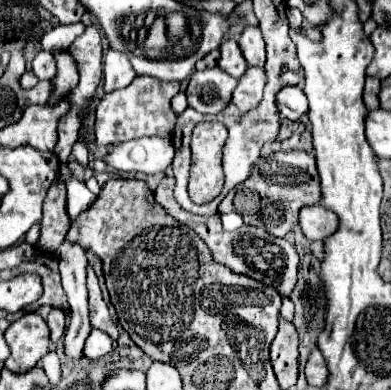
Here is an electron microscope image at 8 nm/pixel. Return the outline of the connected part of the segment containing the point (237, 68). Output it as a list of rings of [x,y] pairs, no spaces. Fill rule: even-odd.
[[[226,40],[222,46],[220,46],[220,52],[222,52],[222,58],[220,58],[220,68],[224,72],[228,72],[230,76],[234,78],[240,78],[246,68],[248,68],[248,62],[244,60],[242,52],[240,52],[240,46],[236,40]]]

